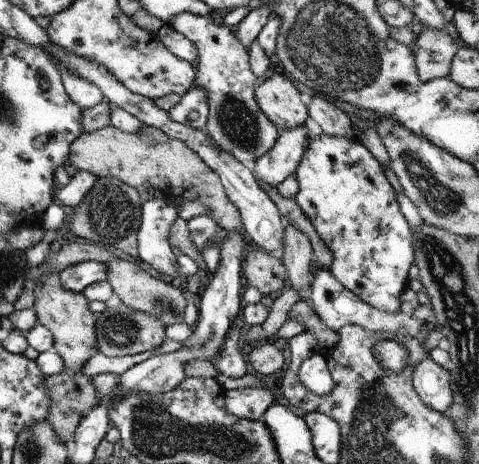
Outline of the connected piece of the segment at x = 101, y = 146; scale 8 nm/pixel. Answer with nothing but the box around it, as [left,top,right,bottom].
[68,125,245,235]

